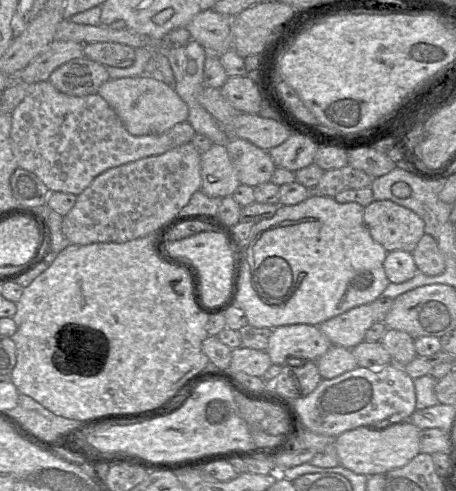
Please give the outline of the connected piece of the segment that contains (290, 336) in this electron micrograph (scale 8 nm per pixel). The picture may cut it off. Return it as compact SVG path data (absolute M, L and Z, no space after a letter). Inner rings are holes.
M294 324L272 329L266 352L272 363L283 366L293 358L315 361L331 346L331 341L319 326Z

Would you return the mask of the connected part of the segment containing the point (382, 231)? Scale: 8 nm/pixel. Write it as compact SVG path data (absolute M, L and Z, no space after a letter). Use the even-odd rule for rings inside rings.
M374 200L364 208L364 221L372 238L387 252L413 252L425 234L425 222L414 211L391 200Z

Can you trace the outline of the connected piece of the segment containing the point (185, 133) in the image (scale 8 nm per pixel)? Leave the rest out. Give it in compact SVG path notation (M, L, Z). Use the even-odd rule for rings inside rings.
M48 80L29 84L26 96L11 114L11 147L18 167L34 173L46 185L49 192L67 192L74 195L82 193L106 170L145 157L163 154L191 142L196 133L185 121L161 134L133 136L128 133L115 111L99 94L69 96L54 88Z

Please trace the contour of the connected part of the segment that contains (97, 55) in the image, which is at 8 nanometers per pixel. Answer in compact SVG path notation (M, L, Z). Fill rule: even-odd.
M95 42L84 44L84 57L117 68L130 67L135 61L134 48L115 42Z

